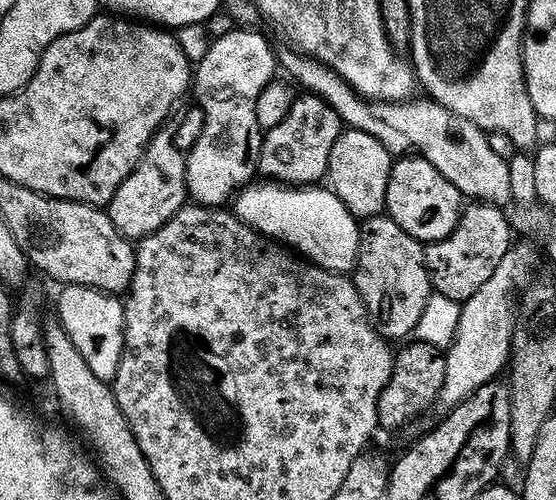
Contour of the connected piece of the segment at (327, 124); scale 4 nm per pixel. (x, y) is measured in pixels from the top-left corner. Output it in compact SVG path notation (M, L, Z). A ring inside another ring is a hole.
M310 93L298 94L287 117L262 134L261 152L257 158L260 174L266 180L294 187L320 184L329 173L331 145L335 145L342 130L339 114L327 101Z

